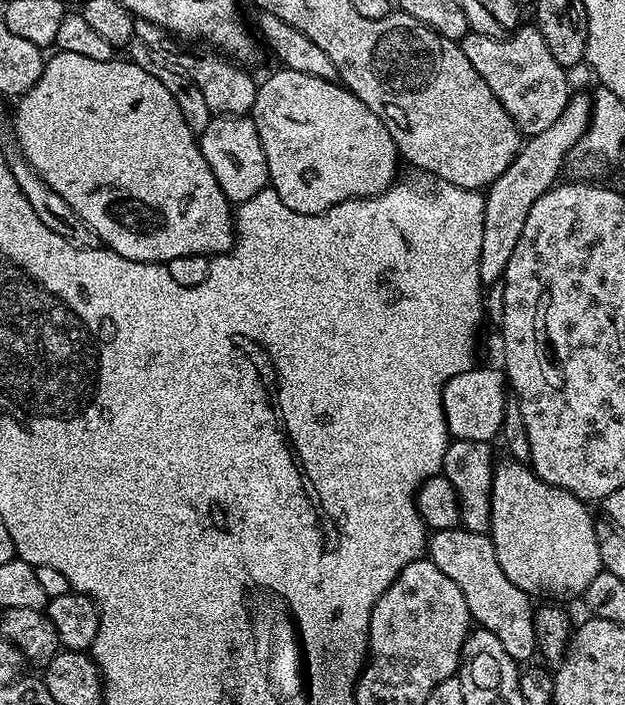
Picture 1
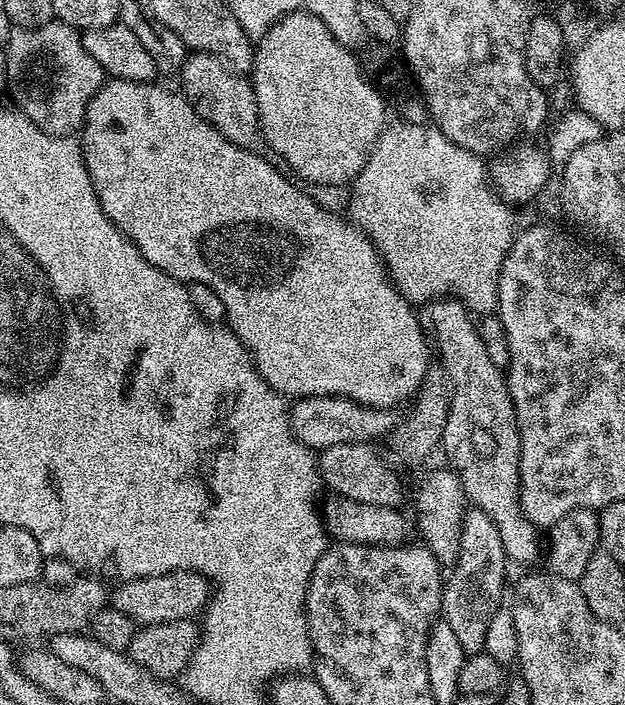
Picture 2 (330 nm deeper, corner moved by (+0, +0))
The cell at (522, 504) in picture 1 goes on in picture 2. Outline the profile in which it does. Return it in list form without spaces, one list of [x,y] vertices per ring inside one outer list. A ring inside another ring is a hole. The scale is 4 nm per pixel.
[[[441,298],[431,301],[426,308],[427,327],[430,332],[432,327],[432,332],[436,335],[436,344],[440,347],[439,359],[450,377],[452,401],[442,441],[442,452],[448,455],[447,463],[460,477],[465,497],[475,507],[481,508],[498,530],[505,557],[511,563],[513,560],[516,564],[532,564],[539,556],[541,559],[542,536],[536,525],[524,517],[520,505],[520,431],[516,425],[514,406],[508,393],[508,382],[502,369],[494,366],[490,354],[486,354],[486,346],[480,337],[477,321],[472,321],[472,316],[464,304],[467,303],[460,298]]]

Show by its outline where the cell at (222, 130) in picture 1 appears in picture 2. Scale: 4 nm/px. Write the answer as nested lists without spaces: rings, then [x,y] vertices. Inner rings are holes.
[[[198,52],[185,59],[178,79],[184,83],[183,95],[192,101],[196,113],[206,122],[210,122],[210,126],[214,126],[227,140],[240,148],[252,148],[257,143],[260,119],[256,95],[251,83],[243,75],[233,72],[219,56]]]

